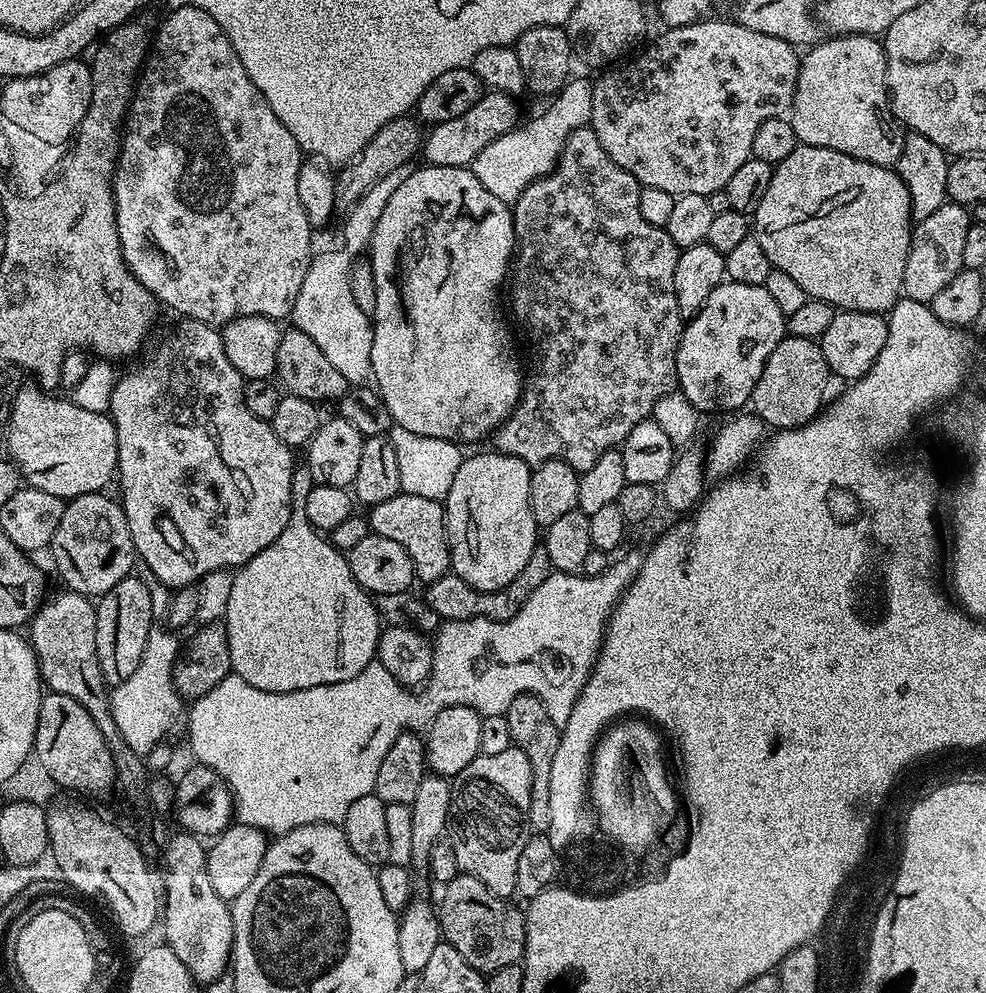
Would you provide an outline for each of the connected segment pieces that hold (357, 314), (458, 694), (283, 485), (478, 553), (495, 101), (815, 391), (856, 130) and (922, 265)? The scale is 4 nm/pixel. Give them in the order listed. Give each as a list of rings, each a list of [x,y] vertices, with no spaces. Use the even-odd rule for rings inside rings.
[[[341,247],[317,253],[309,261],[306,278],[303,279],[295,306],[292,307],[291,317],[293,325],[310,337],[320,350],[324,349],[328,340],[332,340],[332,332],[336,332],[336,320],[366,320],[364,328],[371,325],[369,315],[359,309],[353,291],[350,290],[349,274],[355,260],[356,254],[352,249]]]
[[[628,552],[621,560],[613,559],[608,568],[600,576],[586,576],[575,572],[555,571],[526,598],[526,602],[514,614],[514,618],[509,620],[488,620],[486,617],[474,618],[473,620],[449,620],[441,623],[440,633],[436,640],[431,641],[432,645],[432,673],[429,674],[426,683],[419,690],[400,684],[394,674],[386,670],[378,662],[373,662],[365,666],[361,672],[354,674],[354,678],[346,678],[346,682],[334,682],[326,686],[310,686],[310,690],[294,690],[293,692],[267,692],[258,690],[250,686],[240,676],[231,674],[222,679],[218,685],[214,686],[209,693],[204,693],[199,699],[193,699],[188,712],[188,744],[192,747],[192,752],[196,755],[195,759],[208,768],[213,768],[228,786],[232,793],[232,803],[234,805],[234,816],[239,823],[246,826],[259,828],[265,834],[283,834],[294,830],[298,826],[307,824],[340,824],[346,818],[346,810],[358,798],[366,798],[373,795],[376,791],[376,779],[378,778],[378,766],[382,766],[382,758],[386,758],[386,750],[394,746],[394,738],[398,738],[404,732],[423,729],[431,725],[433,718],[438,713],[454,706],[466,706],[479,712],[481,717],[502,716],[507,713],[510,702],[514,698],[525,694],[534,694],[546,706],[546,714],[550,714],[550,722],[558,726],[563,726],[566,718],[570,718],[570,710],[574,710],[574,702],[584,689],[588,675],[592,673],[592,668],[596,664],[596,657],[600,655],[600,646],[604,642],[604,629],[608,627],[608,620],[612,616],[612,610],[620,600],[620,596],[630,586],[630,582],[640,573],[641,553]]]
[[[184,318],[176,323],[180,324],[172,328],[175,333],[174,340],[164,343],[163,350],[150,357],[141,355],[140,365],[133,372],[126,373],[125,376],[123,373],[114,386],[110,415],[118,438],[116,467],[118,484],[120,480],[120,492],[124,495],[124,500],[122,499],[124,517],[130,526],[132,540],[138,540],[138,534],[140,534],[140,542],[142,542],[142,538],[146,538],[146,534],[150,536],[150,532],[146,532],[140,526],[152,524],[152,506],[158,506],[162,510],[162,506],[170,504],[170,508],[164,513],[170,524],[172,520],[173,526],[180,531],[185,546],[192,551],[192,556],[196,559],[197,573],[213,572],[219,568],[236,570],[247,560],[254,558],[254,554],[266,550],[266,546],[270,546],[270,542],[274,542],[274,538],[282,534],[287,520],[291,517],[291,480],[294,467],[292,456],[294,452],[280,441],[278,434],[274,434],[269,421],[250,414],[244,397],[245,378],[227,358],[221,333],[213,325],[203,324],[201,320]],[[180,348],[182,352],[186,352],[186,358],[184,356],[176,358]],[[176,360],[198,360],[198,362],[212,366],[210,382],[214,384],[214,388],[218,388],[216,390],[218,394],[212,406],[200,406],[198,410],[192,410],[192,416],[184,416],[184,418],[190,418],[190,422],[182,420],[180,426],[170,422],[172,414],[170,410],[164,410],[162,406],[166,386],[170,382],[172,372],[176,370],[176,364],[174,364]],[[212,428],[218,428],[224,460],[232,468],[236,468],[234,472],[240,476],[240,480],[212,480],[212,452],[214,450],[208,450],[208,430]]]
[[[489,450],[477,456],[465,455],[458,466],[458,474],[454,474],[454,483],[450,486],[444,515],[448,526],[448,549],[452,552],[451,571],[462,582],[474,586],[474,590],[493,592],[502,590],[502,586],[510,586],[522,566],[530,562],[530,554],[538,546],[536,532],[538,525],[530,510],[530,482],[532,468],[522,458],[508,456],[505,452]]]
[[[485,91],[484,97],[470,110],[458,114],[458,118],[450,118],[450,122],[431,125],[427,133],[422,156],[431,167],[450,166],[463,168],[471,165],[472,161],[479,160],[485,155],[488,147],[495,145],[502,134],[512,131],[521,123],[520,108],[517,101],[505,92]]]
[[[785,335],[774,346],[770,358],[766,358],[766,366],[762,366],[762,376],[752,391],[751,411],[769,429],[801,428],[816,419],[825,407],[824,391],[828,388],[828,380],[828,363],[819,343]]]
[[[836,34],[831,38],[833,40],[824,38],[811,45],[805,51],[808,53],[803,53],[800,62],[796,93],[790,109],[790,119],[797,141],[810,146],[838,150],[842,154],[850,154],[850,158],[866,162],[895,165],[897,158],[902,154],[902,143],[898,136],[896,140],[898,124],[888,99],[888,63],[884,57],[883,43],[875,36],[855,34]]]
[[[945,202],[934,214],[915,221],[904,271],[903,295],[907,299],[931,305],[934,294],[940,293],[954,279],[954,274],[965,268],[962,253],[969,223],[969,209],[955,202]]]

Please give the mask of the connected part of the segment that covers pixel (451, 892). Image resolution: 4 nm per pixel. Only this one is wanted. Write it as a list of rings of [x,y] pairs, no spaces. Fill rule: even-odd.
[[[456,876],[449,884],[443,885],[444,897],[438,903],[440,935],[443,943],[454,946],[462,958],[481,974],[502,970],[502,966],[520,964],[524,959],[526,942],[525,913],[507,899],[495,896],[478,878]]]

